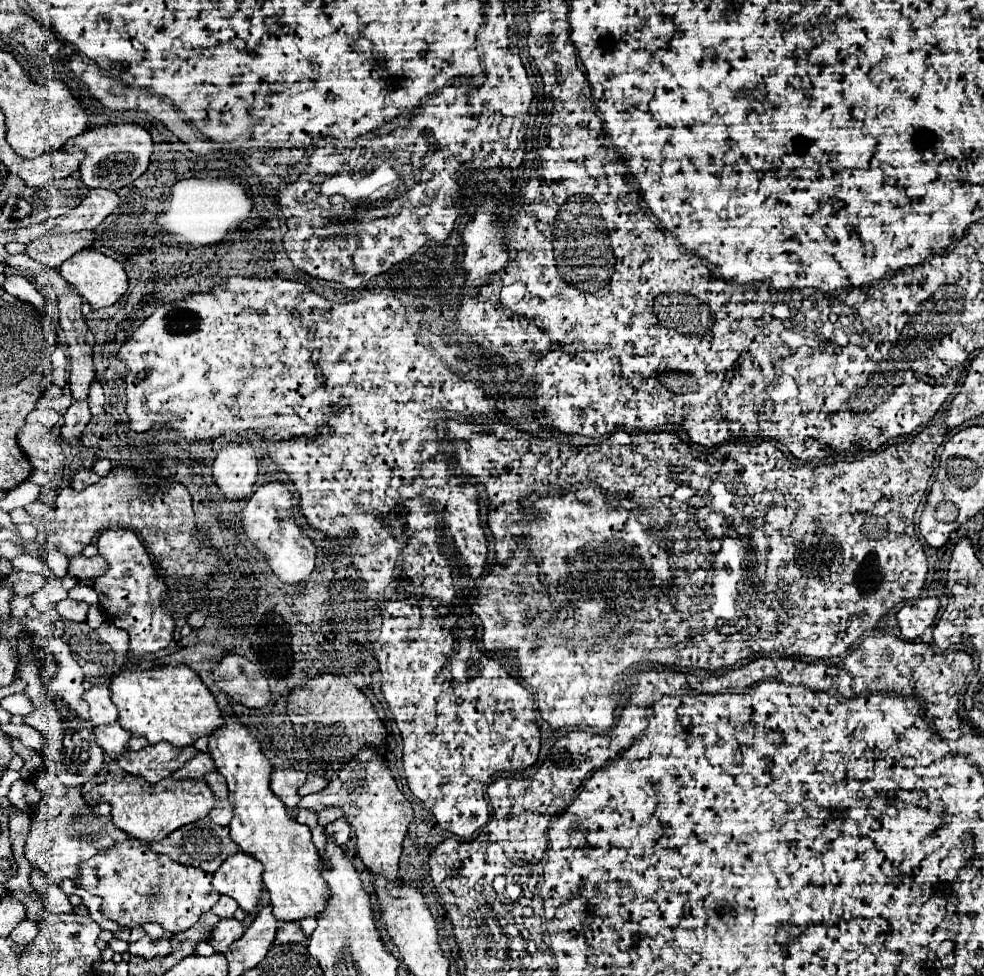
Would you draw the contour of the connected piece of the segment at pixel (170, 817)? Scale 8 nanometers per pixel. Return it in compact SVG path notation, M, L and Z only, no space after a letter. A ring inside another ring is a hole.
M125 774L123 778L105 780L93 786L85 794L85 800L107 800L113 808L111 816L115 826L147 844L165 838L165 834L171 834L179 826L205 818L209 810L215 806L215 798L205 780L175 780L173 776L167 776L157 784L149 784L141 776Z

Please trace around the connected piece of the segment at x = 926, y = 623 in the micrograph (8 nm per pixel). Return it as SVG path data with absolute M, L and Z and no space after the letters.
M923 598L903 606L897 612L897 624L899 624L901 636L907 640L921 636L933 624L937 610L939 610L937 598Z

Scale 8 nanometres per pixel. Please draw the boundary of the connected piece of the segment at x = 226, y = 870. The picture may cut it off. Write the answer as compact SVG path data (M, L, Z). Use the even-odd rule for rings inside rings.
M239 850L221 864L221 868L213 874L211 884L219 894L231 896L247 914L251 914L261 900L261 872L261 862Z

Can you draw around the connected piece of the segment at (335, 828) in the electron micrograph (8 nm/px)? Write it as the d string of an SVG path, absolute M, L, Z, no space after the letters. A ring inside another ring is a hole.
M341 817L337 820L337 822L333 822L333 824L329 824L329 826L327 826L327 834L335 836L335 840L337 840L339 844L349 841L350 831L351 826L345 817Z

